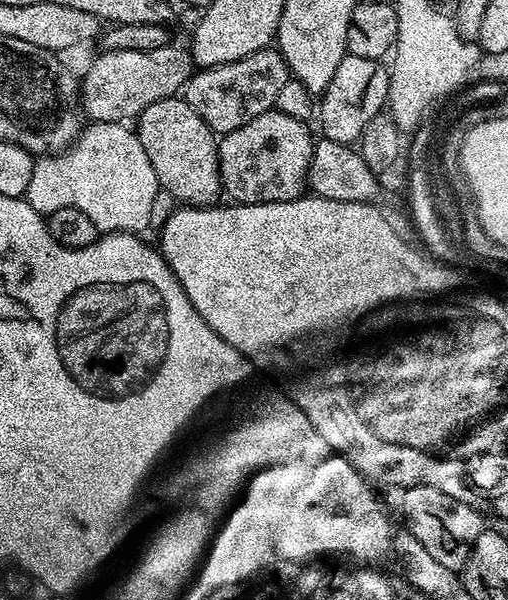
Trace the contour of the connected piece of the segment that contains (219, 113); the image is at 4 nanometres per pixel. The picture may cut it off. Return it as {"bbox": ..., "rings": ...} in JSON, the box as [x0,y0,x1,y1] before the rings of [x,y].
{"bbox":[181,47,289,135],"rings":[[[268,47],[228,65],[214,65],[211,69],[200,68],[192,72],[181,96],[191,104],[193,111],[197,111],[197,115],[201,115],[201,119],[205,119],[215,134],[222,135],[274,109],[277,91],[285,87],[288,79],[289,70],[282,53],[278,48]]]}

